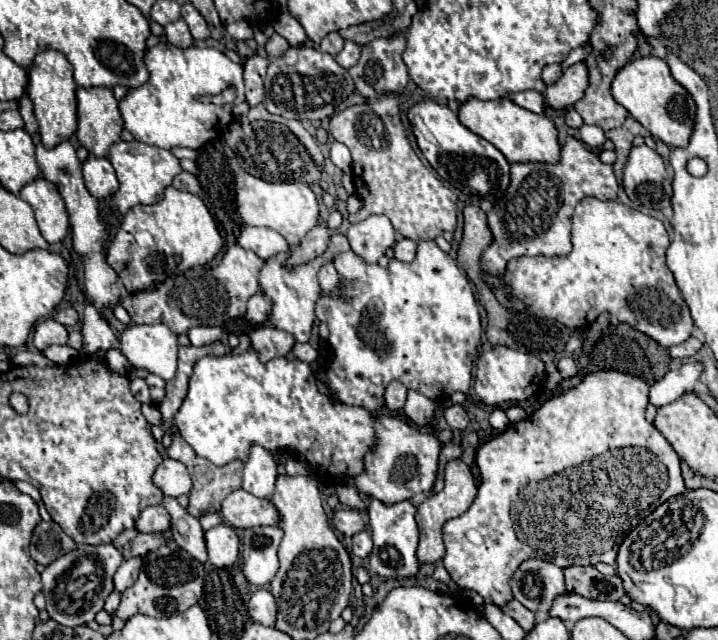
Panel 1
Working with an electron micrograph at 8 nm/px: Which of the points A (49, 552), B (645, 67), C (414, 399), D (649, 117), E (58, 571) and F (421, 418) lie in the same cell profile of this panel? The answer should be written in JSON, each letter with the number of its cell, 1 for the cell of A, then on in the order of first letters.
{"A":1,"B":2,"C":3,"D":2,"E":4,"F":3}

